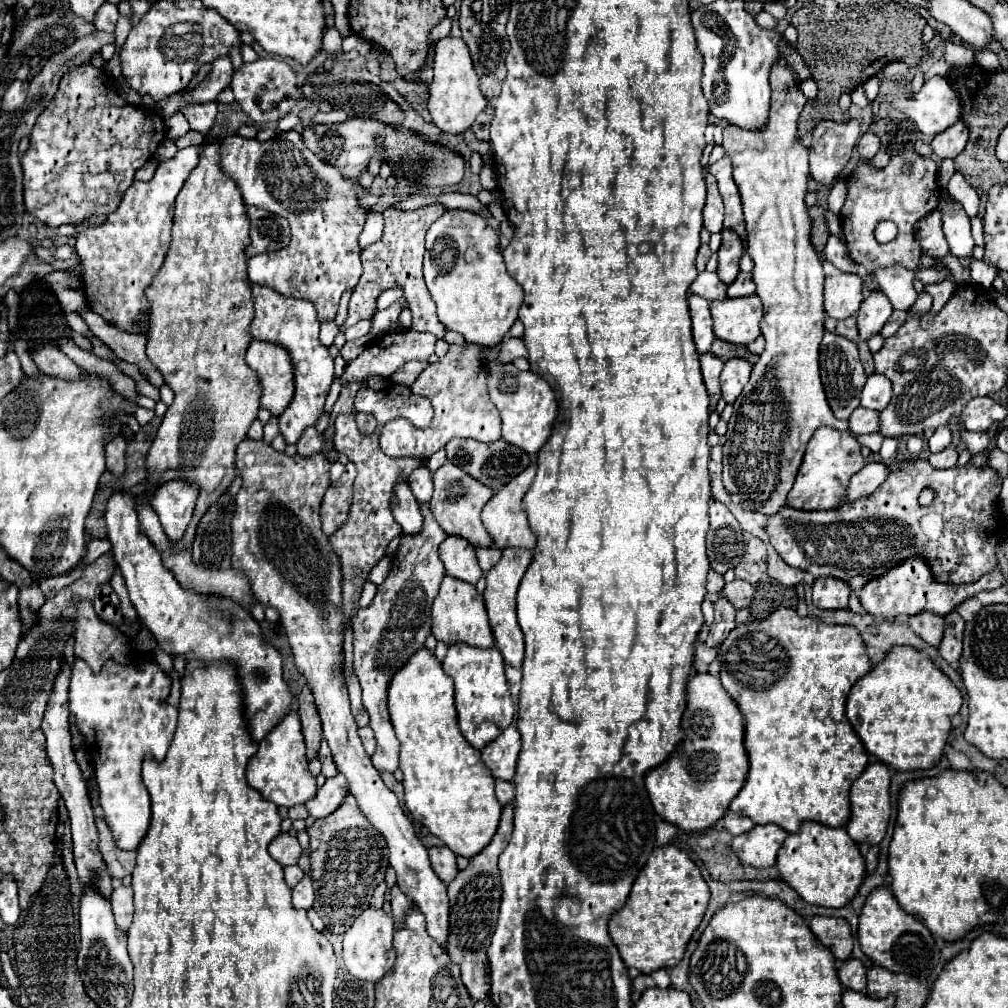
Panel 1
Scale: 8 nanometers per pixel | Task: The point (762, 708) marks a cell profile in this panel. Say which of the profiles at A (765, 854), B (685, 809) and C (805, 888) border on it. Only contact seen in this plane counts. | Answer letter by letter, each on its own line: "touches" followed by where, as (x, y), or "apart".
A: touches (774, 824)
B: touches (743, 736)
C: touches (815, 822)

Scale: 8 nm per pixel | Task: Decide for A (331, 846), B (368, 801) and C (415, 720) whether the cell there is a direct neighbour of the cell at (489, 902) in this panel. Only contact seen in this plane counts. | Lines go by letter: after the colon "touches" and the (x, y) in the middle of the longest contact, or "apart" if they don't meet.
A: apart
B: touches (448, 916)
C: touches (492, 835)

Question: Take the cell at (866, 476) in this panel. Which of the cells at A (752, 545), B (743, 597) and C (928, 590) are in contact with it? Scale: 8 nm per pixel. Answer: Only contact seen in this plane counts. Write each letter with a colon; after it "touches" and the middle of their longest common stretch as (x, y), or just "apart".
A: apart
B: apart
C: apart

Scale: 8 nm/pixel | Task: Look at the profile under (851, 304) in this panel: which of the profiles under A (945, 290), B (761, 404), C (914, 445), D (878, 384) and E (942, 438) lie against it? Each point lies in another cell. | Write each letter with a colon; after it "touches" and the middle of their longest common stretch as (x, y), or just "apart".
A: apart
B: touches (823, 288)
C: apart
D: apart
E: apart

